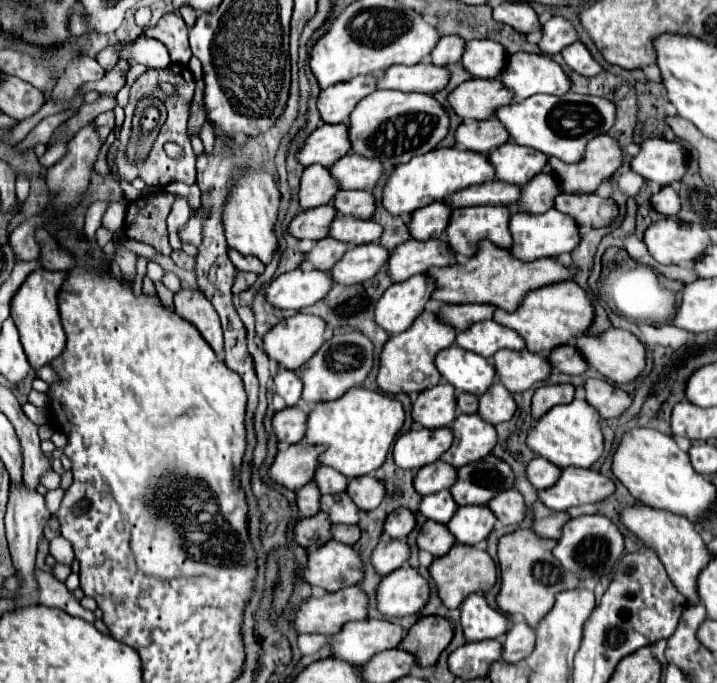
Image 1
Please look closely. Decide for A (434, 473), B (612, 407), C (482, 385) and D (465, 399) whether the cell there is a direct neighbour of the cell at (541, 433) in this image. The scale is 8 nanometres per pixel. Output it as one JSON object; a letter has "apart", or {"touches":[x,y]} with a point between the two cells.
{"A":"apart","B":{"touches":[593,407]},"C":"apart","D":"apart"}

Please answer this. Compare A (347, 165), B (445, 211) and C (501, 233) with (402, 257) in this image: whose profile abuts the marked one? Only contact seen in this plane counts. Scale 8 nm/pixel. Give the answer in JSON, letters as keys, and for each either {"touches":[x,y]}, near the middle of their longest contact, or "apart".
{"A":"apart","B":{"touches":[426,240]},"C":{"touches":[449,245]}}

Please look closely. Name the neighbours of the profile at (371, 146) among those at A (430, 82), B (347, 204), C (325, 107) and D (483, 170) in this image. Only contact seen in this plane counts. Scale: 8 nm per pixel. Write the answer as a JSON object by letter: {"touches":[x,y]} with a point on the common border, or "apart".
{"A":{"touches":[405,92]},"B":"apart","C":{"touches":[359,102]},"D":{"touches":[413,158]}}

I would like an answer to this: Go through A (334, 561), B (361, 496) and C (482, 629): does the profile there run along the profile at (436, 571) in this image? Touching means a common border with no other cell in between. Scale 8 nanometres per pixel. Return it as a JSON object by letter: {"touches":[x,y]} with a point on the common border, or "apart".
{"A":"apart","B":"apart","C":{"touches":[470,594]}}

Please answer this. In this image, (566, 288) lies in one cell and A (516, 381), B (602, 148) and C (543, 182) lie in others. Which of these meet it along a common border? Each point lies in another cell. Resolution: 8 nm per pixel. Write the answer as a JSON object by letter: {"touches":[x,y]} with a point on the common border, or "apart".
{"A":{"touches":[535,352]},"B":"apart","C":"apart"}

